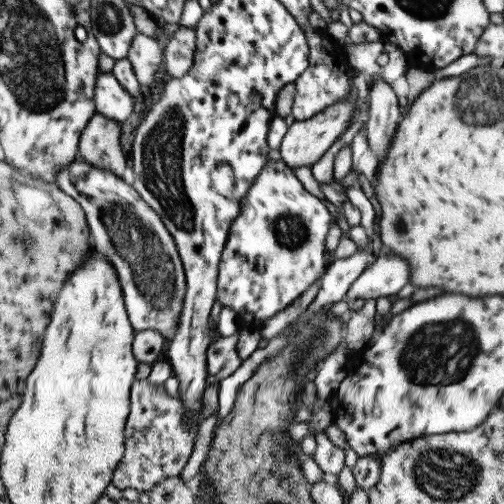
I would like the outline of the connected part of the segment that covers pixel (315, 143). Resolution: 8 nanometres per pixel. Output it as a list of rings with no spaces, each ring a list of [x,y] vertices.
[[[349,88],[347,97],[328,107],[323,113],[315,114],[315,117],[303,121],[293,121],[291,126],[287,127],[287,132],[281,138],[279,144],[279,160],[289,169],[295,169],[301,166],[311,167],[321,155],[335,142],[336,137],[344,130],[349,115],[353,111],[355,103],[355,88]]]

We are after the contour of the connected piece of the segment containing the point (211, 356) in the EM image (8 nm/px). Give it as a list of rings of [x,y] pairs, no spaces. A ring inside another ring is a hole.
[[[235,330],[235,334],[225,338],[219,337],[211,341],[207,347],[205,359],[207,375],[214,376],[216,382],[233,374],[242,362],[241,357],[235,351],[238,336],[239,332]]]

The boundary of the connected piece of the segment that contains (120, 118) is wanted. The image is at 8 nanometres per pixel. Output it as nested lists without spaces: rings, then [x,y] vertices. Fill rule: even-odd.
[[[97,73],[93,89],[95,113],[121,124],[132,111],[132,95],[109,73]]]

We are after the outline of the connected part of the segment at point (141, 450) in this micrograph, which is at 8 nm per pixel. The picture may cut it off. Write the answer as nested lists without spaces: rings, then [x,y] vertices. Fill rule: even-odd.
[[[133,380],[129,389],[129,414],[124,430],[124,452],[117,468],[113,471],[110,484],[119,491],[133,488],[137,492],[147,492],[161,480],[178,476],[191,454],[197,426],[215,412],[218,407],[218,386],[205,384],[201,393],[201,411],[195,421],[187,425],[183,421],[183,403],[165,393],[164,385],[154,386],[142,380]]]

